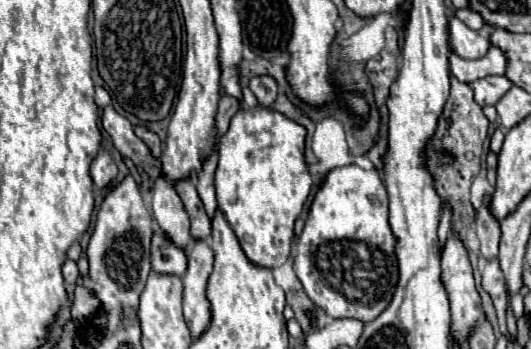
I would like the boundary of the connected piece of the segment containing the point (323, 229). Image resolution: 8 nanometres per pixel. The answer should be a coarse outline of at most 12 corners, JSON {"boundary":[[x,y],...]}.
{"boundary":[[331,169],[293,267],[329,317],[373,321],[397,285],[375,169]]}

